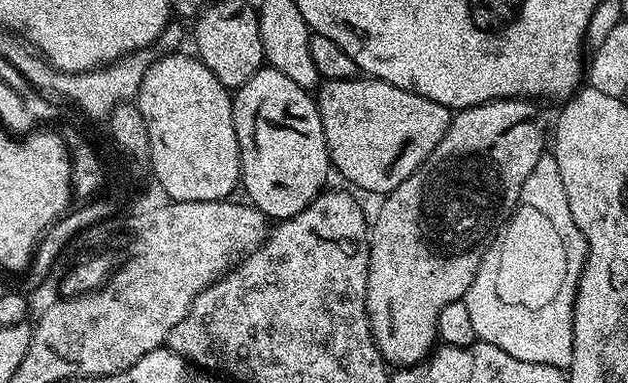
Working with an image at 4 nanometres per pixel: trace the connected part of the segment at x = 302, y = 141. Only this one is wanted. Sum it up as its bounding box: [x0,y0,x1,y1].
[232,67,330,219]

